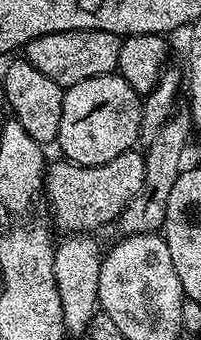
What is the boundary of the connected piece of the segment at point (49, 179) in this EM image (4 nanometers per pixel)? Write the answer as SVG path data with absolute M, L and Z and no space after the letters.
M138 148L126 150L116 156L116 160L108 160L108 164L99 166L77 166L75 162L65 160L58 160L55 166L53 163L44 179L44 198L47 203L50 201L50 210L54 213L53 225L71 235L98 232L109 222L117 223L124 208L128 208L144 184L145 163L143 151Z

